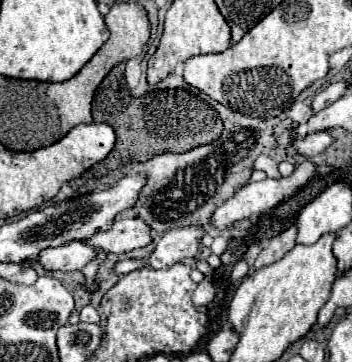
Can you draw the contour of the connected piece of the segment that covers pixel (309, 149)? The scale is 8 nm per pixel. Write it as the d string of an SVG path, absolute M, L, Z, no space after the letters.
M311 132L305 138L297 138L293 142L293 150L297 154L301 154L307 160L313 160L315 156L319 156L327 146L331 144L331 136L325 132Z

